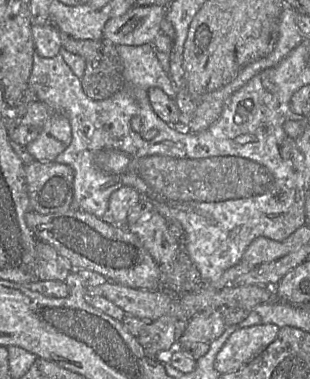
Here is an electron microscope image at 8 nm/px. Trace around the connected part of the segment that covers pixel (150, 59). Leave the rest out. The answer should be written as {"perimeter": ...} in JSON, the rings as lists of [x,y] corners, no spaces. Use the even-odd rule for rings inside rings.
{"perimeter":[[[153,44],[144,45],[117,45],[117,51],[123,65],[123,76],[129,84],[128,93],[139,106],[139,115],[142,119],[140,135],[144,136],[149,129],[159,122],[148,97],[148,89],[157,87],[163,90],[170,98],[176,97],[172,80],[163,69]]]}

